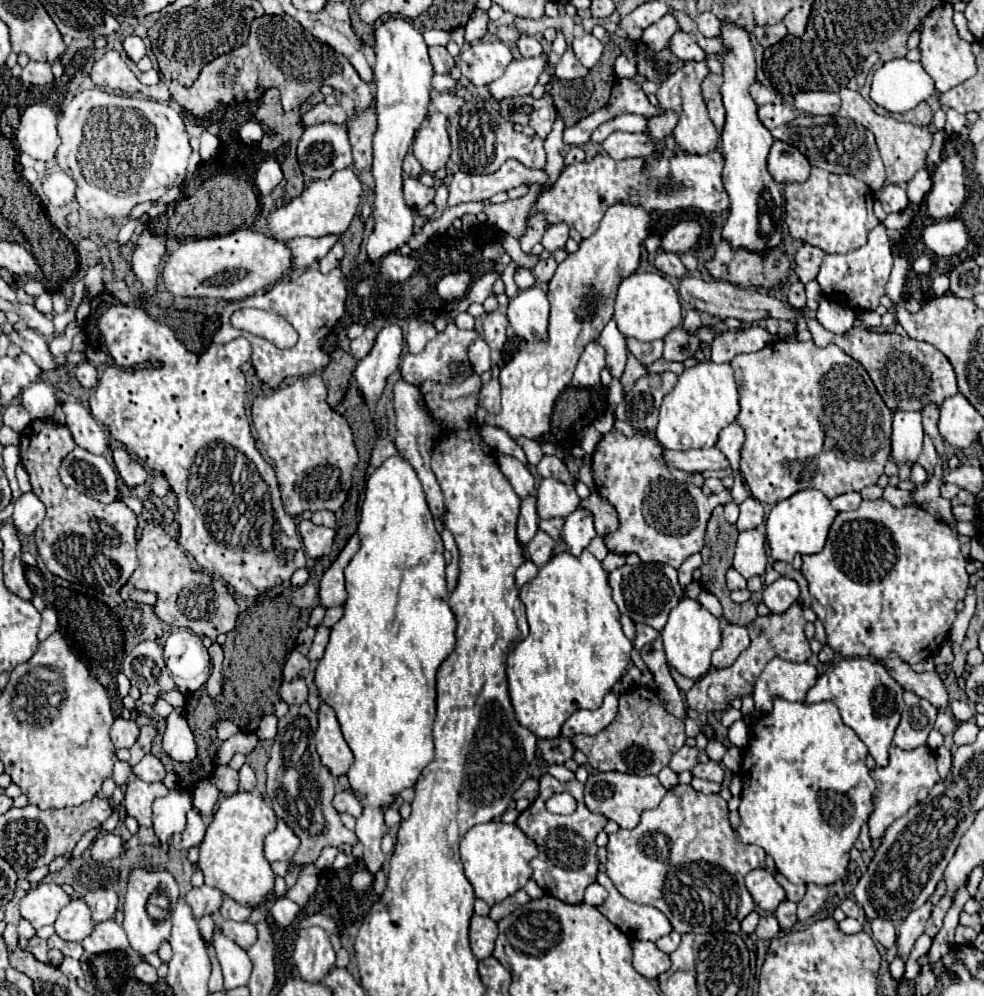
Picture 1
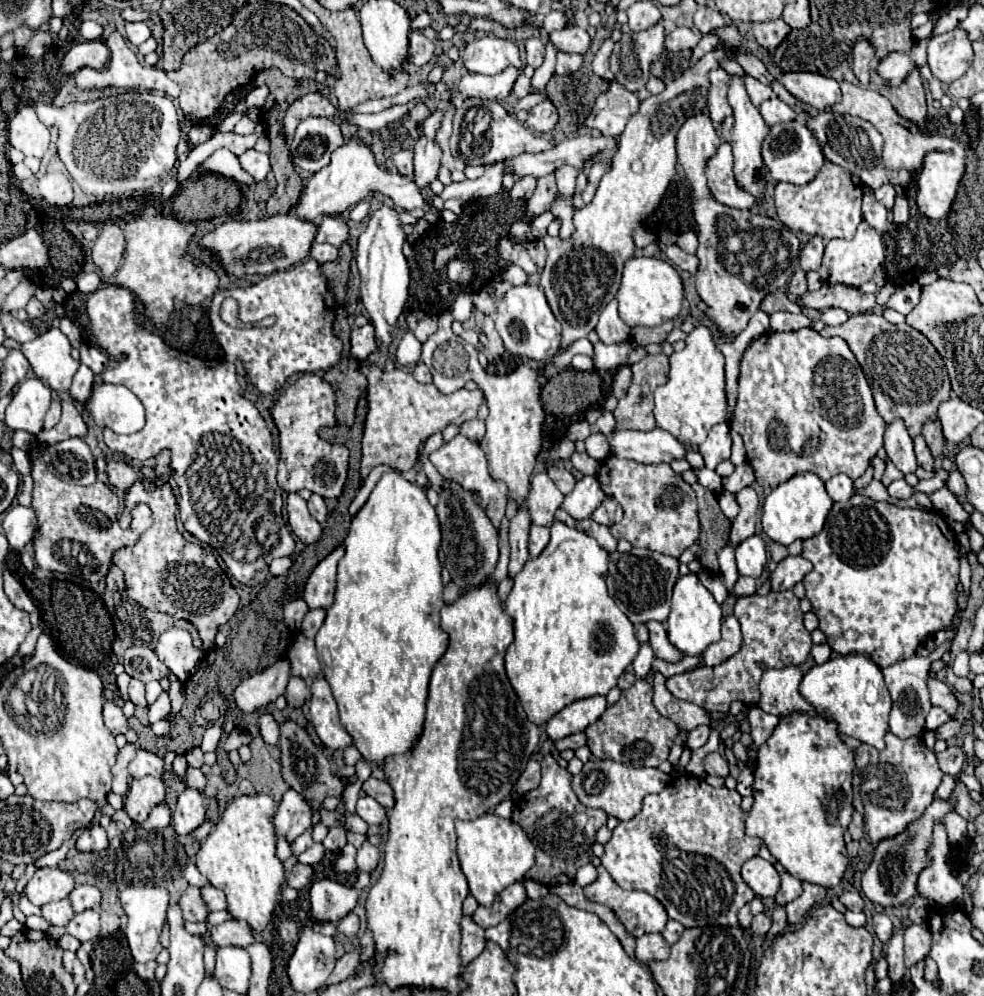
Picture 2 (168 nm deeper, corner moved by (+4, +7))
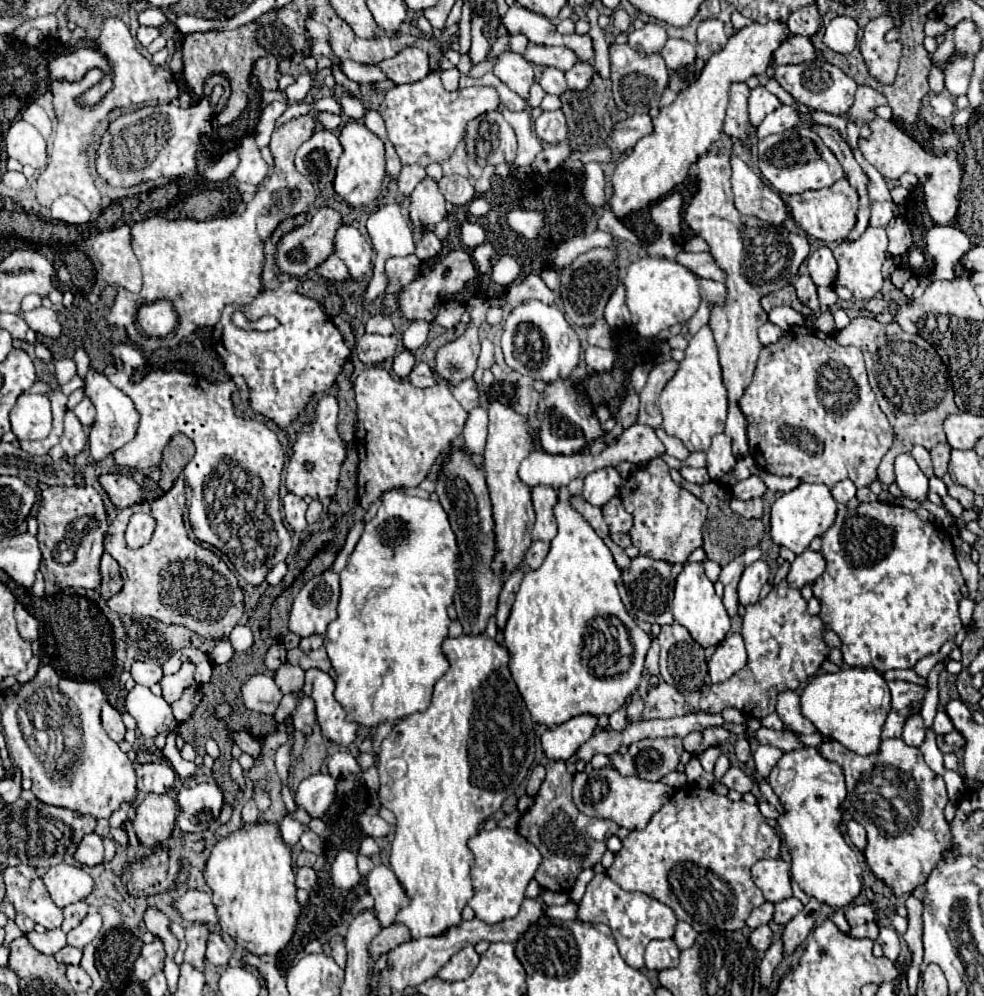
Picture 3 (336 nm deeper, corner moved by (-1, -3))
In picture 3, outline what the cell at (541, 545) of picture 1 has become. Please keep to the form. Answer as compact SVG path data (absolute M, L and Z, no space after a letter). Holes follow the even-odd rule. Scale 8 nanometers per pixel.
M534 541L528 549L528 553L524 555L524 563L530 567L530 569L538 569L542 565L542 561L546 559L550 551L550 543L548 541Z

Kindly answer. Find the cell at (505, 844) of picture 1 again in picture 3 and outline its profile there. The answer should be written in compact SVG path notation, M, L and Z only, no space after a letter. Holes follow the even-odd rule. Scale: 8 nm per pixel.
M494 827L492 831L482 829L468 841L468 849L474 855L472 867L474 897L468 901L468 905L474 909L476 917L490 925L514 917L514 913L518 913L520 909L530 879L534 877L538 865L542 863L540 851L520 833L508 827Z

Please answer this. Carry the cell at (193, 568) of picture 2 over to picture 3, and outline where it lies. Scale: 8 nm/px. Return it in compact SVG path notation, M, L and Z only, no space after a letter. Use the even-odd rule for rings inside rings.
M180 477L174 487L156 501L144 501L118 511L118 517L110 523L110 537L106 537L106 551L124 567L128 579L118 595L108 601L108 607L120 615L144 615L162 623L184 625L200 637L220 641L230 635L238 625L244 601L236 575L228 565L210 549L188 539L184 529L186 485ZM144 511L156 519L156 531L148 545L132 551L126 547L124 531L132 513Z

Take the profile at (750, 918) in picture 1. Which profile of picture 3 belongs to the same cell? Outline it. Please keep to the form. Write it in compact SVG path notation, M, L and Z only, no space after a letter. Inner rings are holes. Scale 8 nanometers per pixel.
M762 903L760 907L756 907L752 913L750 913L750 917L746 919L746 925L750 927L750 929L756 929L756 927L760 927L760 925L766 925L770 919L772 919L772 915L774 915L774 905L772 903Z

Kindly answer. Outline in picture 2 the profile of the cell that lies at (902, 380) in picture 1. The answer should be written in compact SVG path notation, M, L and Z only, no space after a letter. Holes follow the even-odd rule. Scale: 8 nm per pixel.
M857 313L851 315L843 325L825 327L821 335L839 335L847 341L865 371L877 411L885 423L901 419L909 435L917 437L925 423L937 421L937 407L941 401L949 399L951 385L941 355L923 333L909 327L907 323L893 325L877 313Z

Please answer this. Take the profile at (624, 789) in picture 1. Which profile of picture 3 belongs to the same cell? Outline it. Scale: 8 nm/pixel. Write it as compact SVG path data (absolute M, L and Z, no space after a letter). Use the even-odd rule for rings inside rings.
M606 765L602 769L594 769L590 773L574 775L574 803L588 817L602 817L618 823L626 829L644 829L650 817L672 797L674 789L664 785L662 781L650 783L640 777L624 777L614 767Z

